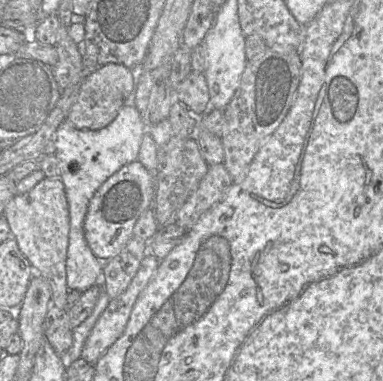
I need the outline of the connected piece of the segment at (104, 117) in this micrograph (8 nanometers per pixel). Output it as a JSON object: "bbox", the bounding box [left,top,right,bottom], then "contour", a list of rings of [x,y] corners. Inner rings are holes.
{"bbox":[66,63,138,130],"contour":[[[109,63],[98,67],[88,74],[80,83],[80,92],[70,108],[66,120],[79,130],[100,130],[108,126],[117,116],[119,110],[126,105],[127,99],[134,95],[138,80],[138,69],[129,69],[121,64]]]}

